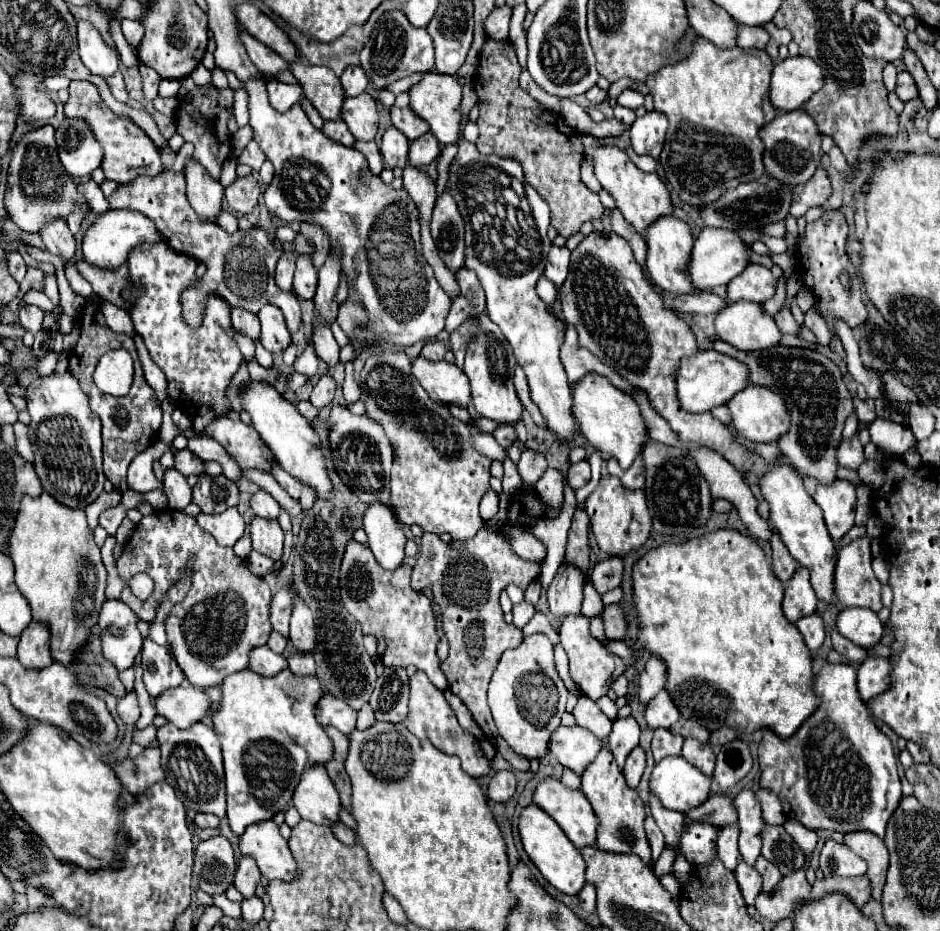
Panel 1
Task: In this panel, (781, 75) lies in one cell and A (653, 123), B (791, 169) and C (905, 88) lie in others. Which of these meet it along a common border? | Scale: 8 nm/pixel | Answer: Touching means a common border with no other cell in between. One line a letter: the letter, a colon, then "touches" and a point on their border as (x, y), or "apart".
A: apart
B: touches (789, 110)
C: apart

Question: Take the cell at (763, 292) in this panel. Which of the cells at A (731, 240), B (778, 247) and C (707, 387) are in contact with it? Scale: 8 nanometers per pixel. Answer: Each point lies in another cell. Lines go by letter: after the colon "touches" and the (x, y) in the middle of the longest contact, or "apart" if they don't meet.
A: touches (737, 274)
B: apart
C: apart

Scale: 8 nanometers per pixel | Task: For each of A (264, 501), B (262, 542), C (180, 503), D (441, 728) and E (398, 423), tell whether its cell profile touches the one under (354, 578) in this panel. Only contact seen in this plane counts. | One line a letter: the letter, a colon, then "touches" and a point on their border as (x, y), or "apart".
A: apart
B: apart
C: apart
D: touches (430, 680)
E: apart

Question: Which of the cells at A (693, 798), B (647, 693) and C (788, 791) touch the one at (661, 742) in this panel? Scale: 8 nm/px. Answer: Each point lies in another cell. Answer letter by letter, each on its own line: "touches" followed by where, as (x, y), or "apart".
A: touches (668, 756)
B: apart
C: apart

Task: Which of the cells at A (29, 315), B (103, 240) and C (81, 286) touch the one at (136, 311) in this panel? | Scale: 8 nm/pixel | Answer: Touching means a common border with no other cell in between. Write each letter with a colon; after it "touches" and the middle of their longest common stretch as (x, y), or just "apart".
A: apart
B: touches (139, 244)
C: apart

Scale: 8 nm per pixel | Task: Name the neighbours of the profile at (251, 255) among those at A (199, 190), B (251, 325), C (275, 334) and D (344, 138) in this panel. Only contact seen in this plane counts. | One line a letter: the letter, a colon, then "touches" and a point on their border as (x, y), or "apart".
A: touches (191, 204)
B: touches (244, 308)
C: touches (280, 310)
D: apart

